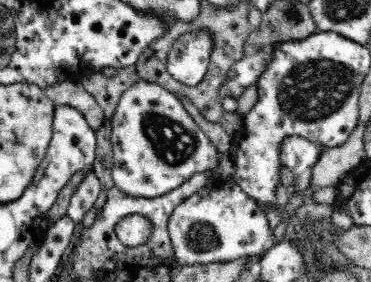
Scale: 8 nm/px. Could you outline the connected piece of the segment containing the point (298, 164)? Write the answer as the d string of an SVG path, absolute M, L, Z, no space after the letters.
M297 135L285 137L280 145L280 162L294 174L293 185L300 193L310 187L313 166L328 147L318 146L309 139Z

